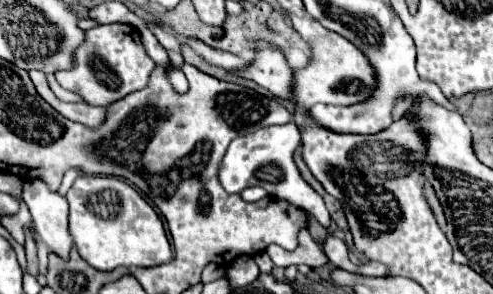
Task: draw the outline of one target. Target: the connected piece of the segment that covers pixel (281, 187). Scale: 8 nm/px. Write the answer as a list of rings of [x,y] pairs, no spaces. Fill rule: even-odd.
[[[293,123],[263,127],[251,135],[233,139],[219,165],[219,183],[227,193],[241,193],[247,187],[263,187],[271,197],[287,199],[303,207],[305,211],[313,213],[313,217],[325,229],[329,229],[331,217],[323,199],[303,181],[303,177],[299,175],[293,163],[293,151],[297,149],[299,143],[301,143],[301,135]]]

